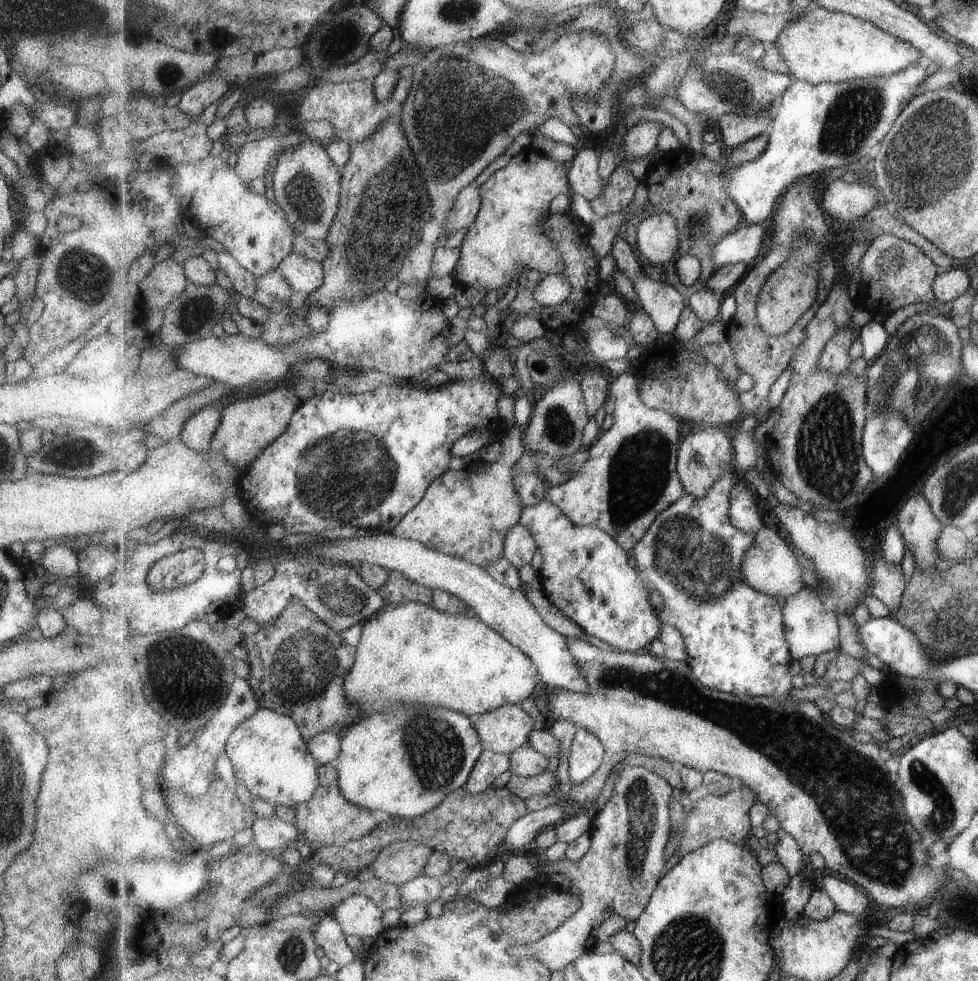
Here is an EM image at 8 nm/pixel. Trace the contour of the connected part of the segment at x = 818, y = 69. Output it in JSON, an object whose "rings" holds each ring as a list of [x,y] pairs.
{"rings":[[[816,7],[793,20],[777,38],[781,56],[789,62],[790,75],[808,84],[851,82],[869,78],[889,78],[925,60],[920,52],[877,24],[846,13]]]}

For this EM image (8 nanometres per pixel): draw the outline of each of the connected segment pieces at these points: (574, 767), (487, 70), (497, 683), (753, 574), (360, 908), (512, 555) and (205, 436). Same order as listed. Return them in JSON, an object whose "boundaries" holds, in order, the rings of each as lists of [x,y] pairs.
{"boundaries":[[[[579,728],[572,744],[569,775],[572,786],[585,783],[602,766],[606,748],[594,733]]],[[[581,30],[581,32],[571,32],[571,34],[565,34],[563,38],[559,38],[553,47],[543,50],[541,54],[521,54],[517,50],[513,50],[511,46],[507,45],[505,41],[499,42],[493,40],[493,38],[485,38],[477,41],[470,41],[467,43],[451,44],[443,47],[438,47],[435,50],[428,50],[418,65],[415,66],[415,78],[413,82],[413,87],[411,88],[411,93],[409,98],[405,100],[403,105],[402,114],[400,117],[401,126],[407,134],[407,140],[413,148],[413,152],[419,156],[419,162],[423,165],[423,176],[427,176],[427,194],[429,194],[429,200],[431,201],[431,206],[435,206],[435,218],[437,218],[437,224],[441,228],[440,237],[443,239],[447,238],[447,222],[449,222],[449,215],[451,210],[455,208],[455,201],[458,199],[459,194],[463,191],[463,188],[467,188],[475,178],[479,178],[483,174],[483,170],[487,170],[487,166],[491,166],[495,162],[497,156],[505,154],[509,150],[509,146],[515,142],[517,136],[521,136],[523,132],[533,132],[535,128],[543,126],[545,120],[549,118],[561,118],[565,124],[571,126],[582,126],[579,116],[575,114],[573,110],[573,100],[575,96],[579,94],[579,98],[595,98],[601,88],[605,86],[607,82],[611,79],[611,74],[613,74],[615,69],[615,50],[611,46],[611,40],[601,34],[599,30]]],[[[408,602],[385,608],[363,625],[364,633],[356,646],[356,661],[344,684],[347,700],[358,703],[363,716],[385,712],[391,704],[443,706],[467,716],[482,715],[527,700],[537,688],[537,683],[542,681],[538,665],[530,656],[486,622],[467,614],[447,614],[435,606]]],[[[763,526],[755,537],[755,544],[747,552],[742,568],[743,582],[757,592],[763,592],[781,600],[795,596],[807,587],[803,576],[805,576],[805,571],[811,567],[810,564],[809,566],[801,564],[799,555],[789,540],[783,539],[777,530]]],[[[353,895],[342,902],[333,912],[346,934],[366,938],[378,938],[385,932],[383,911],[371,898]]],[[[522,522],[515,524],[505,538],[505,550],[503,554],[517,569],[525,564],[531,564],[535,558],[538,544],[529,528]]],[[[209,405],[195,412],[183,426],[179,439],[199,452],[212,452],[211,442],[221,424],[221,410]]]]}

